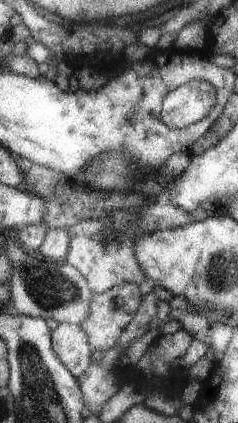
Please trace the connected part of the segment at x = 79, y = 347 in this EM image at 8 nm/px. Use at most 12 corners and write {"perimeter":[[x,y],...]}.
{"perimeter":[[58,323],[53,350],[73,376],[97,357],[81,325]]}

